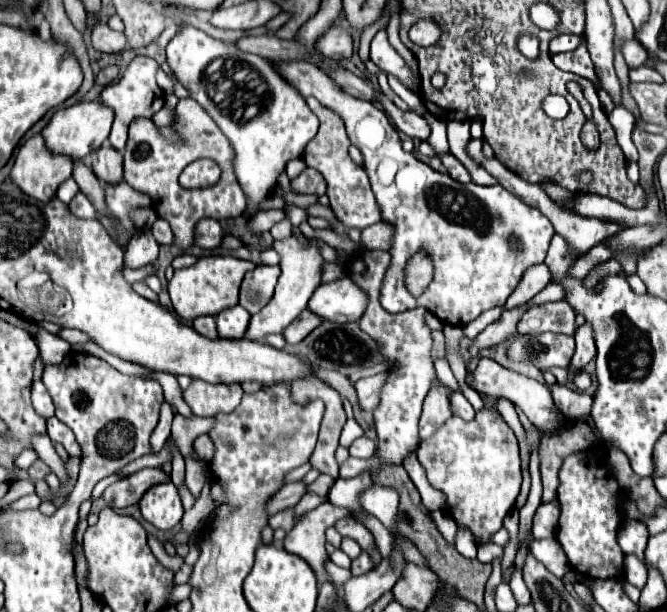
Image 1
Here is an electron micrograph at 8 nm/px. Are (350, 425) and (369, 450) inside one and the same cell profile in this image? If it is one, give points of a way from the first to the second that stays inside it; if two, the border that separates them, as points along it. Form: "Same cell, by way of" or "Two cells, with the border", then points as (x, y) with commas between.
Two cells, with the border (348, 448), (357, 438), (361, 438), (361, 436), (364, 436), (366, 434)

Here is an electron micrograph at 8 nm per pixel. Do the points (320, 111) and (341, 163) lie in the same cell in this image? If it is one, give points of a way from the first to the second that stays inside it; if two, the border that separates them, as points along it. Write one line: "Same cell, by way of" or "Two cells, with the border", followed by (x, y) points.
Same cell, by way of (328, 125)

